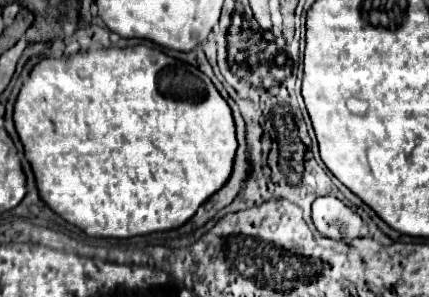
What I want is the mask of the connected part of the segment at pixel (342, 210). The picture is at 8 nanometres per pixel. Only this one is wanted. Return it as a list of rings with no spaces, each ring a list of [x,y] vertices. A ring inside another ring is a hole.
[[[318,197],[312,205],[312,219],[316,229],[330,239],[342,241],[344,233],[358,237],[358,215],[336,197]]]

